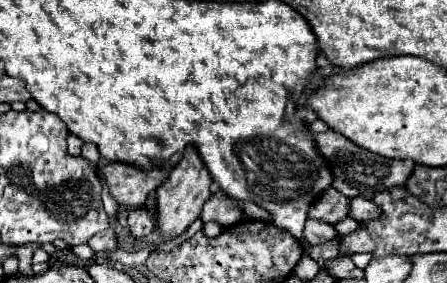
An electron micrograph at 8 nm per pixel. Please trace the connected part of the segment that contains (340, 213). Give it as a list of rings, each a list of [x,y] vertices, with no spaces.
[[[329,189],[317,203],[311,205],[309,217],[335,225],[337,221],[349,217],[349,205],[351,205],[349,197],[343,197],[343,193],[339,193],[337,189]]]

